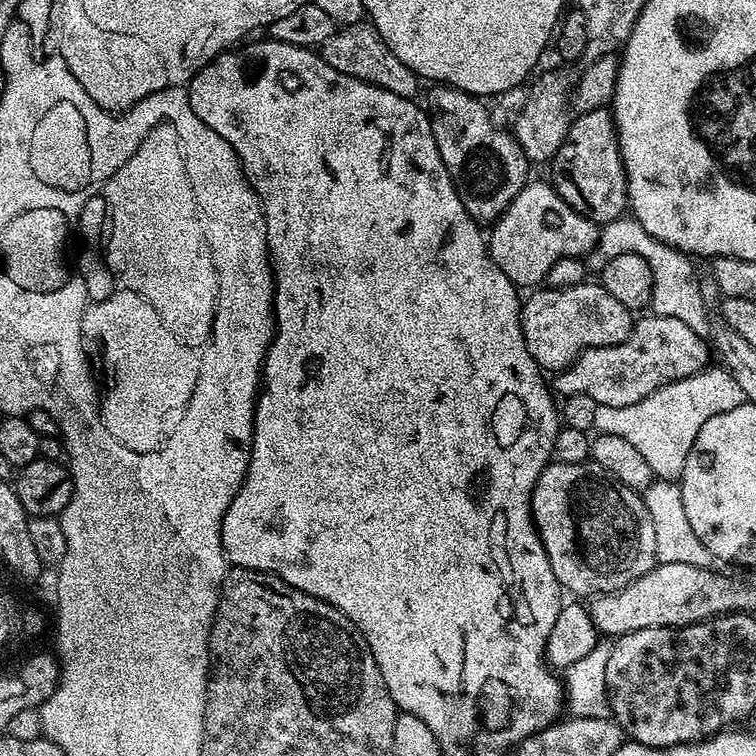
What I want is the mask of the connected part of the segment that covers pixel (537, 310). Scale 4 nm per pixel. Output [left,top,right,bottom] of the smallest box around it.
[520,282,633,369]

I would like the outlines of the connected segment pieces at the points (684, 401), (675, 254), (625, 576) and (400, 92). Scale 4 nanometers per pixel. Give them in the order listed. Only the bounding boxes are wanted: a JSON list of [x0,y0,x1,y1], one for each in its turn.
[[593,366,745,481],[595,218,710,337],[532,460,658,598],[319,22,422,100]]

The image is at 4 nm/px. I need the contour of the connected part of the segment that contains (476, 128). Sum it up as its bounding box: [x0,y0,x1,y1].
[427,86,530,222]

